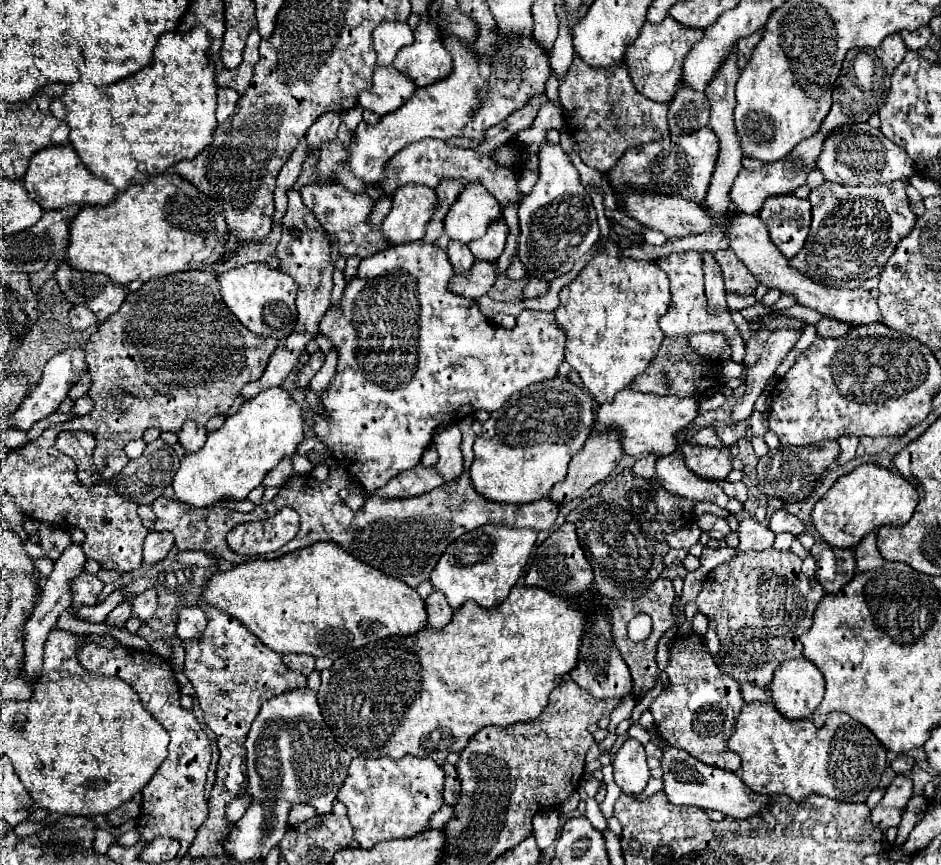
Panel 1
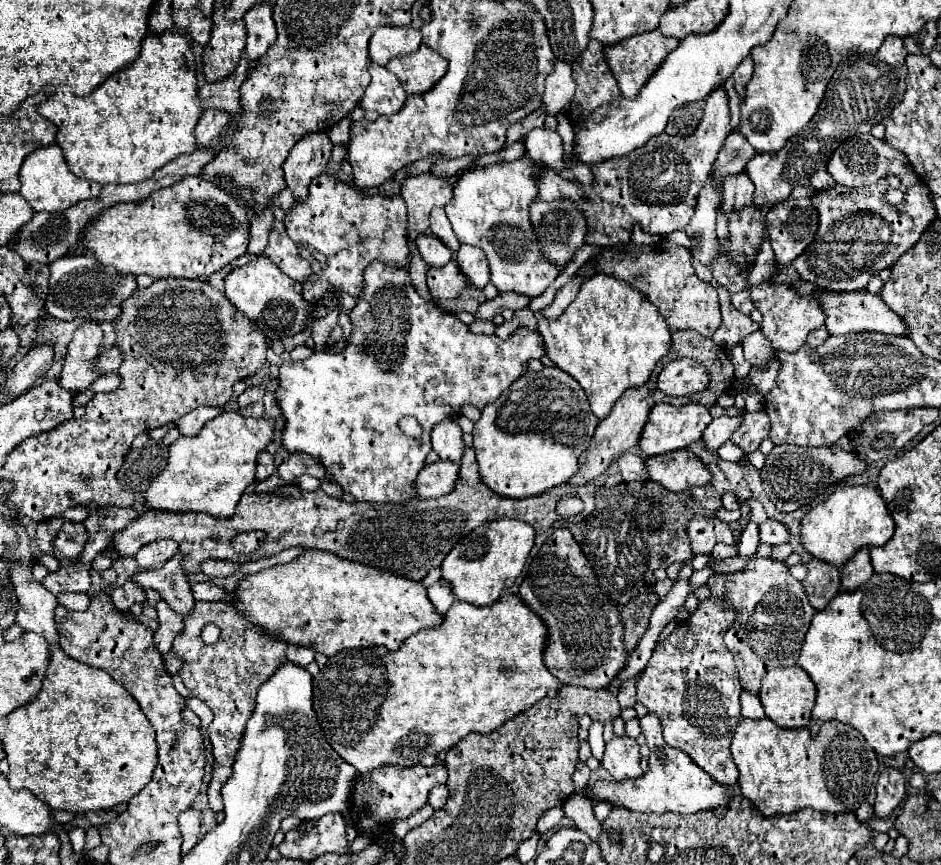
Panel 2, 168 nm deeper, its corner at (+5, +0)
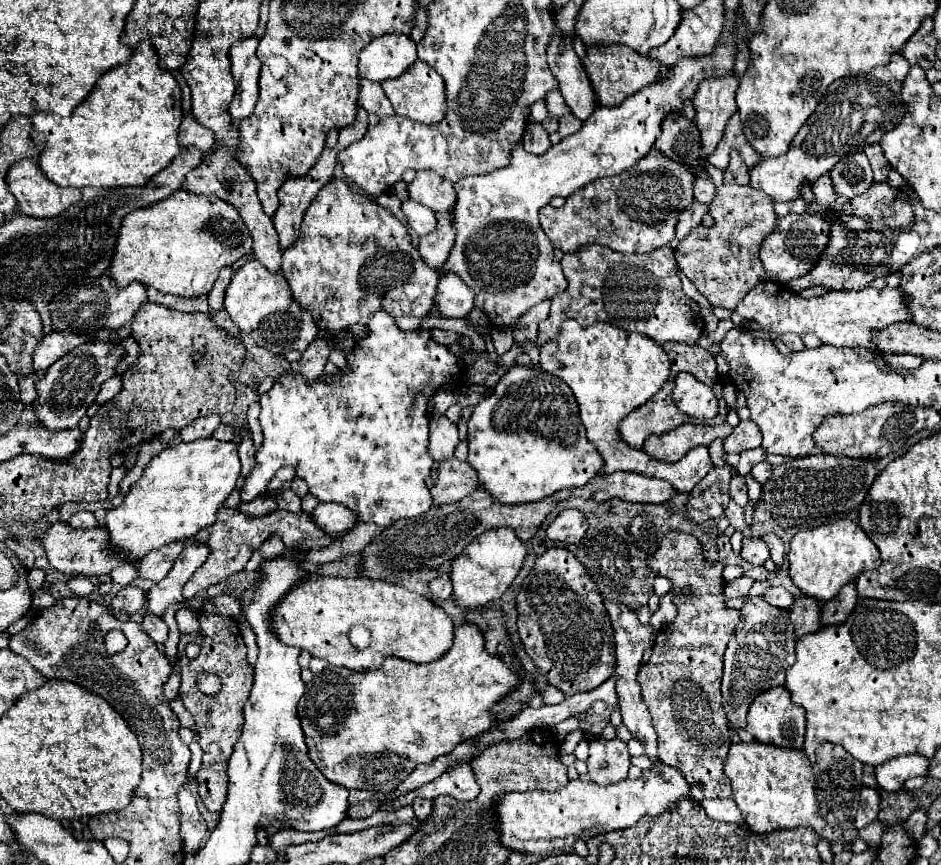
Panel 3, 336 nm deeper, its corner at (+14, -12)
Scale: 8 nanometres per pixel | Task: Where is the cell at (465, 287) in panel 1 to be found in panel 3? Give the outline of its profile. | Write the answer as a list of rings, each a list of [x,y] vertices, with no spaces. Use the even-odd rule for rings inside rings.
[[[332,178],[310,202],[304,212],[298,240],[282,252],[282,274],[294,300],[306,308],[318,324],[320,338],[334,338],[336,332],[352,324],[366,324],[378,306],[384,306],[392,316],[424,318],[434,308],[434,292],[438,286],[438,272],[422,262],[418,250],[410,242],[408,228],[402,226],[390,210],[372,202],[370,196],[362,190],[354,190],[342,178]]]

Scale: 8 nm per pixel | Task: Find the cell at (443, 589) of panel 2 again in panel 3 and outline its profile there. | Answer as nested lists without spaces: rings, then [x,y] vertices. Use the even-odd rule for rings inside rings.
[[[448,574],[438,576],[436,580],[430,582],[430,594],[432,594],[432,602],[434,604],[444,602],[444,600],[448,600],[452,596],[452,584],[450,584]]]

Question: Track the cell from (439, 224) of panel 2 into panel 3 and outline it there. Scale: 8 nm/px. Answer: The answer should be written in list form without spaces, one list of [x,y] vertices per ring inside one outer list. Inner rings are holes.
[[[406,200],[402,204],[402,210],[406,214],[406,220],[408,220],[408,226],[418,234],[418,236],[426,236],[430,232],[434,232],[434,228],[438,226],[438,220],[436,220],[436,214],[418,204],[418,202],[412,202],[412,200]]]

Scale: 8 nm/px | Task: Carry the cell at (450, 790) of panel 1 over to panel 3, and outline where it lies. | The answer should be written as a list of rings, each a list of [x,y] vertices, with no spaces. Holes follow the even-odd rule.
[[[416,798],[412,808],[414,808],[414,814],[418,820],[428,820],[428,816],[432,814],[432,802],[424,800],[424,798]]]

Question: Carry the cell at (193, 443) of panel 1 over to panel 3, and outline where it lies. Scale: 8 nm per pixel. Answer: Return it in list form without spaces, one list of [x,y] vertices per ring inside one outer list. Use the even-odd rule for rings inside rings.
[[[204,416],[202,420],[194,420],[194,424],[188,424],[180,430],[180,438],[184,442],[192,442],[196,438],[208,438],[212,432],[220,426],[220,416]]]

